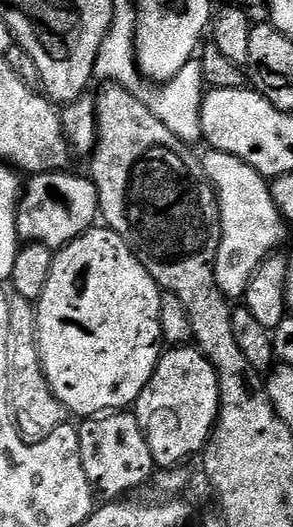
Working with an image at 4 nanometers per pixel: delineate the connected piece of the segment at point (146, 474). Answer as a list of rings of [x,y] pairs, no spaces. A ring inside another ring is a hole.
[[[110,412],[100,416],[89,416],[80,423],[79,456],[83,460],[83,472],[91,484],[94,495],[105,500],[121,500],[132,490],[137,490],[155,474],[151,448],[139,428],[139,420],[133,412]]]

